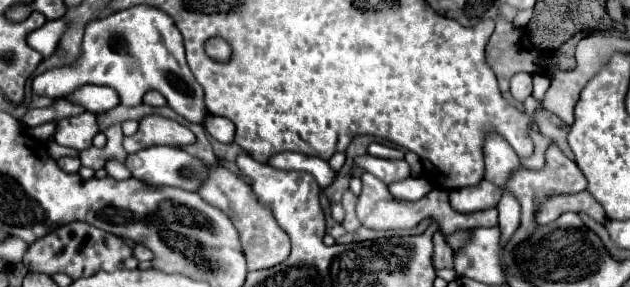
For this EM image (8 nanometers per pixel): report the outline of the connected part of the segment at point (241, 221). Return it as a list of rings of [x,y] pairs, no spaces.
[[[211,166],[209,180],[201,186],[199,196],[207,204],[223,210],[229,216],[229,220],[233,222],[233,226],[239,232],[241,246],[243,246],[243,252],[245,252],[245,260],[247,260],[247,268],[249,270],[273,268],[273,266],[281,264],[289,256],[289,252],[291,252],[289,236],[277,224],[271,208],[269,206],[265,208],[265,204],[261,204],[257,200],[253,188],[245,180],[241,180],[239,176],[235,176],[233,172],[229,172],[227,168],[213,168]]]

